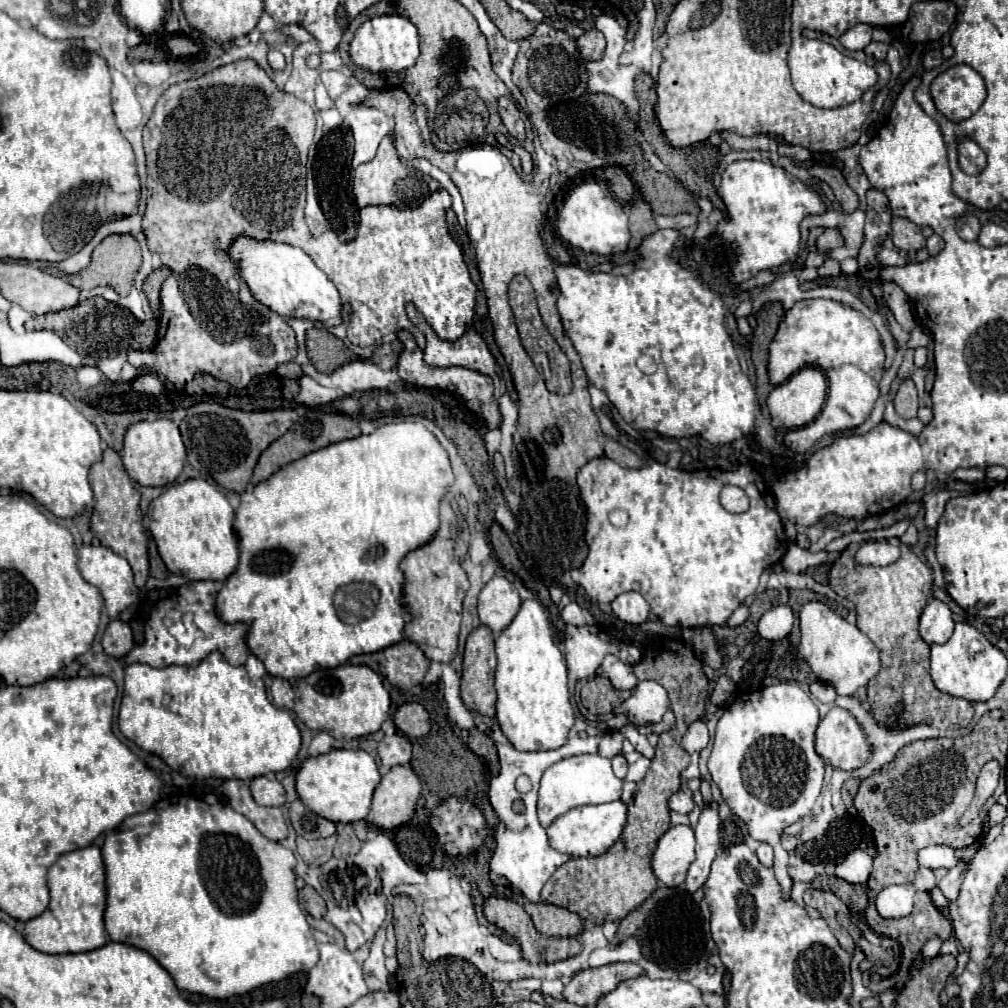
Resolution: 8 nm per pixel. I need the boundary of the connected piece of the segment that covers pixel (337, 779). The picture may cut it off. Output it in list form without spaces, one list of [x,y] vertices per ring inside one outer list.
[[[332,750],[328,754],[308,758],[296,774],[296,790],[306,808],[332,822],[354,824],[364,820],[372,806],[372,796],[380,784],[374,758],[364,750]]]

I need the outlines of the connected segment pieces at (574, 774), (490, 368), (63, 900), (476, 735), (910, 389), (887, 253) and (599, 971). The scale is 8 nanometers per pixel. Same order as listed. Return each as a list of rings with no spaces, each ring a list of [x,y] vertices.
[[[578,754],[564,758],[556,764],[552,764],[540,782],[540,798],[538,798],[538,818],[544,828],[552,824],[554,818],[566,814],[568,810],[576,806],[586,804],[604,804],[620,800],[622,794],[622,780],[614,776],[612,764],[608,758],[600,754]]]
[[[406,304],[406,314],[426,336],[428,344],[424,348],[424,362],[428,366],[464,366],[488,376],[494,374],[494,356],[476,330],[468,330],[458,342],[446,342],[434,334],[414,304]]]
[[[86,846],[62,854],[48,870],[50,904],[48,908],[26,922],[26,942],[46,954],[88,952],[106,944],[104,910],[106,910],[106,870],[98,846]]]
[[[476,726],[470,730],[470,736],[468,736],[468,748],[470,748],[474,754],[478,754],[478,756],[482,756],[482,758],[486,760],[486,764],[488,764],[490,770],[492,770],[492,774],[496,774],[496,772],[500,770],[494,740],[492,740],[486,732],[478,730]]]
[[[906,380],[904,384],[900,384],[900,388],[896,392],[896,398],[894,398],[894,408],[896,408],[896,412],[904,420],[916,418],[918,396],[916,396],[916,388],[914,388],[914,382],[912,380]]]
[[[882,248],[880,250],[878,260],[880,260],[882,266],[906,266],[908,264],[908,258],[906,256],[902,256],[896,250],[888,250],[888,248]]]
[[[608,964],[608,966],[600,966],[600,968],[588,968],[582,970],[578,974],[572,976],[570,984],[564,986],[564,1000],[578,1004],[578,1006],[588,1006],[588,1004],[596,1004],[600,996],[612,992],[622,980],[628,978],[636,978],[644,974],[642,966],[638,964]]]

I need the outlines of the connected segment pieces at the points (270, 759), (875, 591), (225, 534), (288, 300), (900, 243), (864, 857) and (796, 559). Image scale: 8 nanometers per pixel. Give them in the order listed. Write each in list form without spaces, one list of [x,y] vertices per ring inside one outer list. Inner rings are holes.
[[[220,652],[208,654],[198,666],[126,666],[118,726],[142,750],[159,756],[172,770],[194,778],[238,778],[250,782],[256,776],[290,768],[300,750],[300,730],[290,712],[276,708],[268,700],[264,682],[252,680],[244,666],[230,666]]]
[[[892,538],[892,544],[902,550],[902,556],[890,566],[858,566],[852,558],[854,550],[860,546],[855,543],[844,548],[830,570],[830,588],[838,596],[856,604],[856,626],[880,650],[880,672],[868,682],[868,702],[872,706],[872,714],[884,726],[910,726],[924,722],[940,730],[965,728],[974,716],[972,704],[968,700],[938,692],[928,672],[930,646],[918,634],[920,614],[928,604],[928,596],[932,594],[932,568],[898,538]]]
[[[186,480],[184,484],[168,488],[152,500],[148,518],[160,558],[172,574],[182,574],[190,580],[226,580],[236,570],[240,550],[232,528],[234,508],[228,498],[206,480]]]
[[[242,236],[232,244],[230,256],[238,262],[240,276],[246,280],[252,296],[270,310],[284,318],[322,322],[324,326],[342,324],[344,306],[338,288],[304,250],[290,244],[278,244],[270,240],[256,242]]]
[[[894,218],[892,220],[890,238],[892,238],[894,246],[904,250],[904,252],[918,252],[918,250],[926,248],[926,238],[922,236],[920,228],[906,218]]]
[[[854,850],[842,864],[836,866],[836,876],[850,884],[866,884],[872,870],[872,856],[864,850]]]
[[[790,544],[788,546],[788,552],[786,552],[786,556],[784,556],[784,560],[782,560],[782,564],[784,564],[784,568],[788,570],[788,572],[804,572],[804,570],[808,570],[808,568],[814,568],[814,566],[818,566],[818,564],[822,564],[826,560],[826,552],[816,552],[816,554],[812,554],[812,552],[808,552],[808,550],[802,550],[800,546],[796,546],[796,544]]]

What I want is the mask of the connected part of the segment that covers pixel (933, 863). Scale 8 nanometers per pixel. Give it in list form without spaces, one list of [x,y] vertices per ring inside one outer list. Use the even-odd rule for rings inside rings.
[[[928,846],[924,850],[920,850],[918,854],[918,862],[924,868],[954,868],[956,866],[956,850],[948,848],[948,846]]]

